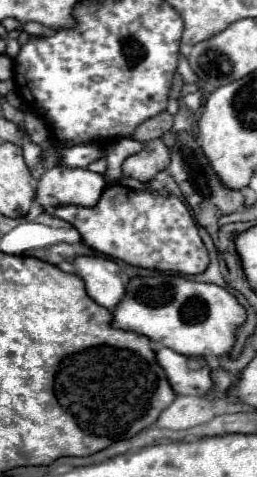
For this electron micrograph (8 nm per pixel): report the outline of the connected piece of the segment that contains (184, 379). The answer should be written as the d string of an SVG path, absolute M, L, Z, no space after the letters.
M158 348L156 360L166 370L170 386L176 394L208 396L214 392L214 380L210 378L212 368L204 358L184 356L170 348Z

